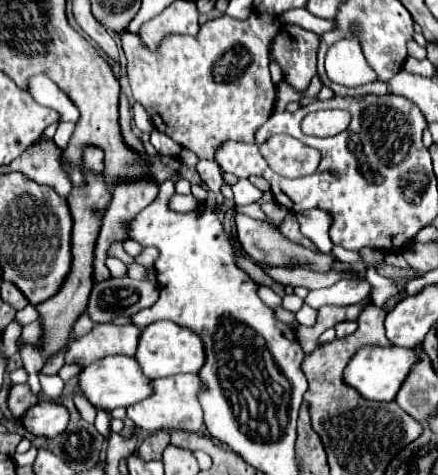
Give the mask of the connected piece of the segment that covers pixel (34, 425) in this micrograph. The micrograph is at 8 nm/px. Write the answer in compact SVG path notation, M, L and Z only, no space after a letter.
M38 401L34 407L30 407L22 423L24 427L38 437L56 437L66 431L68 427L68 409L56 401Z

